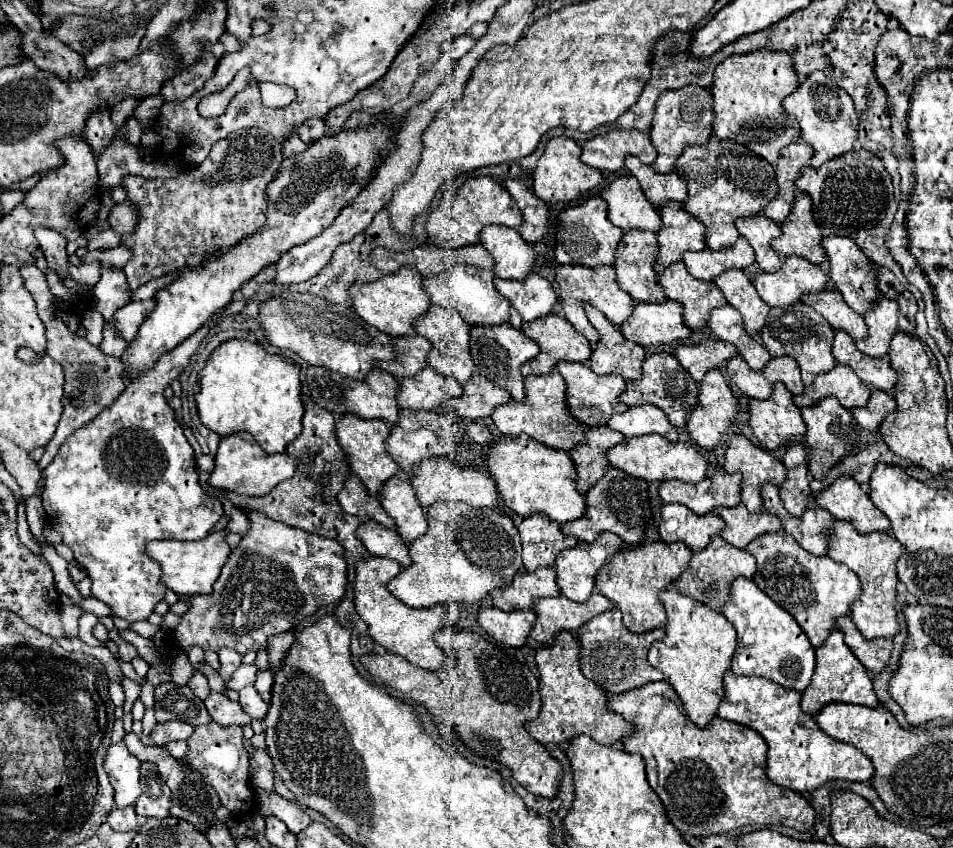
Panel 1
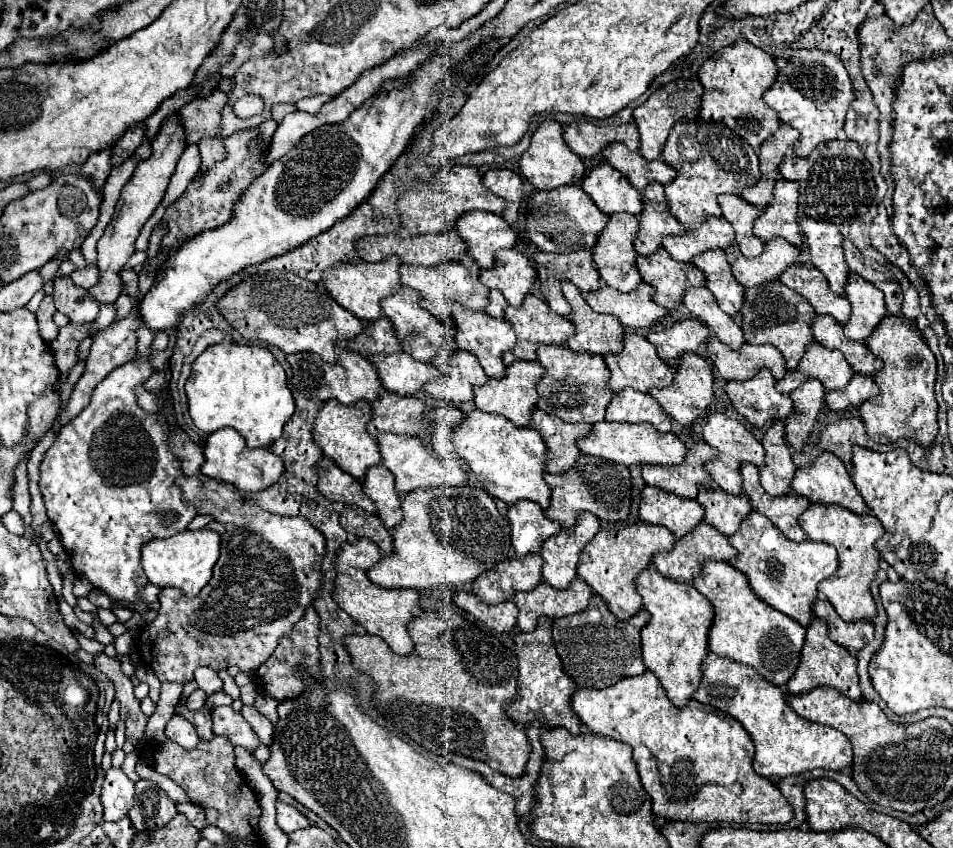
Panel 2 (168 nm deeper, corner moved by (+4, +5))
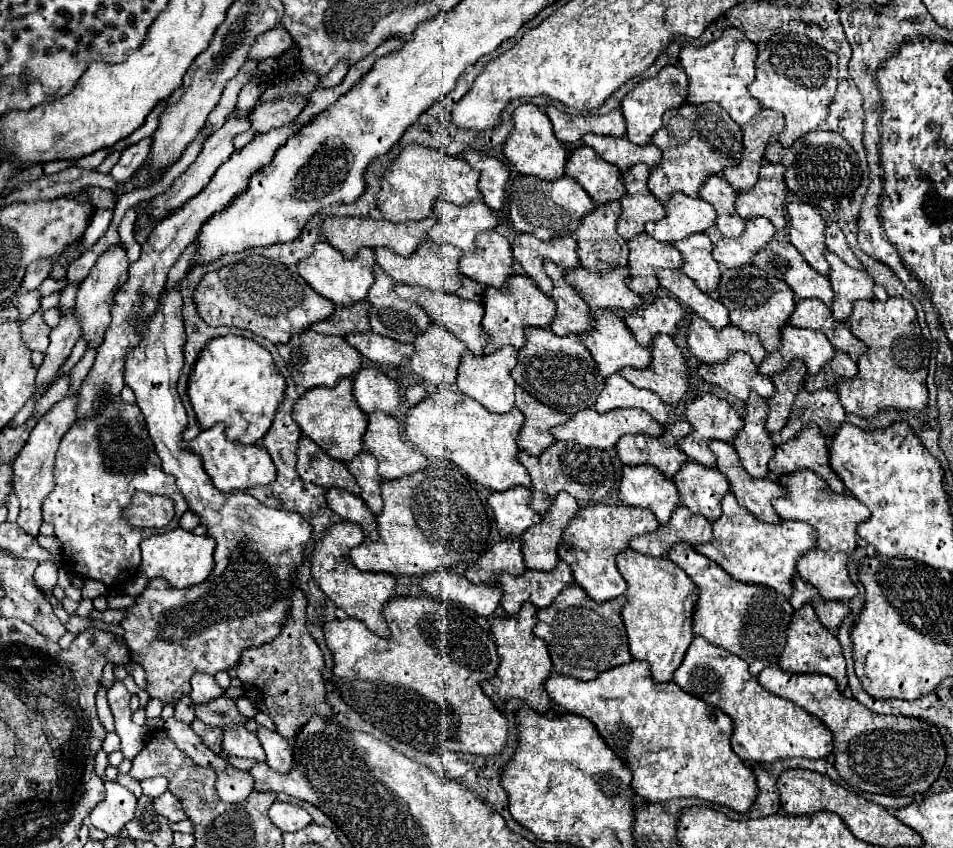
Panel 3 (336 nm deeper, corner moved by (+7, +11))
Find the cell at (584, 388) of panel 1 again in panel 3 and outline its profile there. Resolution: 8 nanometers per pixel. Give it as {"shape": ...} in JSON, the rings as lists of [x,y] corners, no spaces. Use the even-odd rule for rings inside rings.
{"shape":[[[538,326],[524,328],[524,336],[526,346],[518,350],[518,364],[512,370],[516,384],[528,390],[536,400],[568,416],[584,408],[594,408],[594,402],[604,388],[604,378],[598,374],[598,366],[580,336],[556,336],[550,328]]]}

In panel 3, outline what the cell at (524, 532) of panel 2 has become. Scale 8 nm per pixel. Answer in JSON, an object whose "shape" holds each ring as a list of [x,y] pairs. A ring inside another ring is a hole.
{"shape":[[[514,486],[506,492],[492,492],[488,496],[496,528],[502,536],[520,536],[524,528],[538,524],[540,514],[532,512],[532,508],[528,506],[530,496],[532,492],[526,486]]]}

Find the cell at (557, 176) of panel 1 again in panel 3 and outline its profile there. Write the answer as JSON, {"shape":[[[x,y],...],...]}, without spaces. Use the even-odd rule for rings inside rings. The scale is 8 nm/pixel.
{"shape":[[[520,104],[512,114],[512,122],[514,130],[508,136],[508,140],[504,140],[504,150],[502,150],[504,156],[516,166],[520,174],[536,176],[540,180],[560,178],[564,174],[564,164],[568,154],[566,148],[556,140],[548,116],[534,104]]]}

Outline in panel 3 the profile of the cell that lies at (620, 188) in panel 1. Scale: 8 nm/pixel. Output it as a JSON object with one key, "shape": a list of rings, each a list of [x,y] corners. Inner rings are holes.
{"shape":[[[590,146],[576,148],[568,156],[564,172],[574,178],[596,204],[618,200],[624,194],[620,170],[604,162]]]}

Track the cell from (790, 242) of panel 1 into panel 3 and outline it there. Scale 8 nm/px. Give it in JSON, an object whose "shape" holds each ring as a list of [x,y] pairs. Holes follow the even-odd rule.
{"shape":[[[764,162],[758,172],[758,182],[750,190],[738,194],[736,212],[742,218],[764,216],[774,224],[776,230],[782,230],[786,224],[784,204],[786,204],[784,168],[782,164]]]}

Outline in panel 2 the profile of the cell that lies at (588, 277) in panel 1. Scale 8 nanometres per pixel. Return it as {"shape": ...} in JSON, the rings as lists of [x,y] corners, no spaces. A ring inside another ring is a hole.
{"shape":[[[577,250],[577,252],[569,252],[569,254],[545,254],[545,252],[539,252],[535,254],[533,258],[535,262],[535,270],[539,274],[539,282],[541,282],[541,292],[543,296],[547,298],[547,304],[553,312],[557,312],[559,316],[563,318],[571,318],[571,306],[569,302],[565,300],[565,296],[561,294],[561,282],[563,280],[569,280],[573,282],[583,294],[587,292],[597,292],[605,286],[603,278],[599,276],[599,272],[595,270],[595,262],[593,262],[593,254],[591,250]]]}

